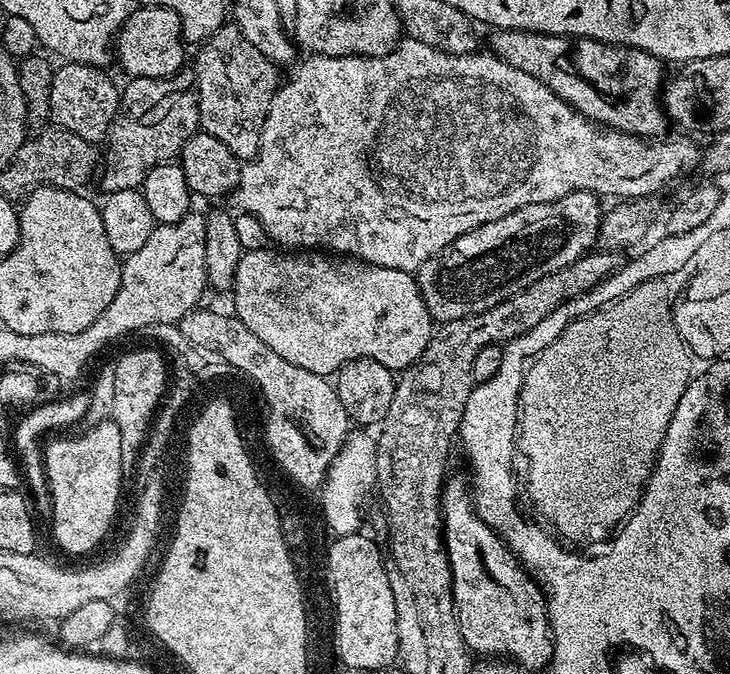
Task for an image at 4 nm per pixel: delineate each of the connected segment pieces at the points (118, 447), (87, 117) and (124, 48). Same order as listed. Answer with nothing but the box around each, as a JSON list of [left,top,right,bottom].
[[44,422,126,556],[49,62,121,142],[114,7,186,80]]

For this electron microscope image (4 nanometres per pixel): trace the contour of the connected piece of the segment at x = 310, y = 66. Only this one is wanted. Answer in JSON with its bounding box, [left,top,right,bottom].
[234,38,701,273]

